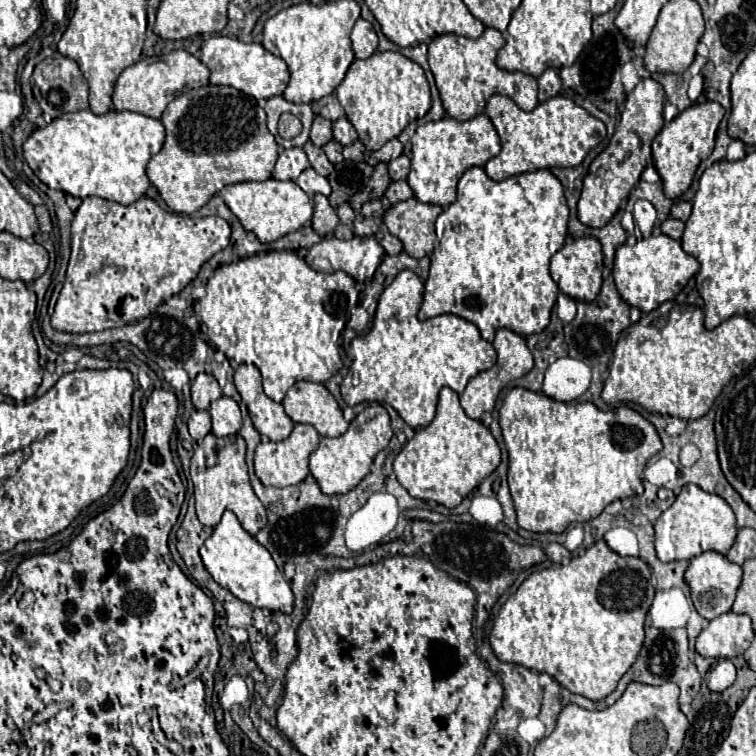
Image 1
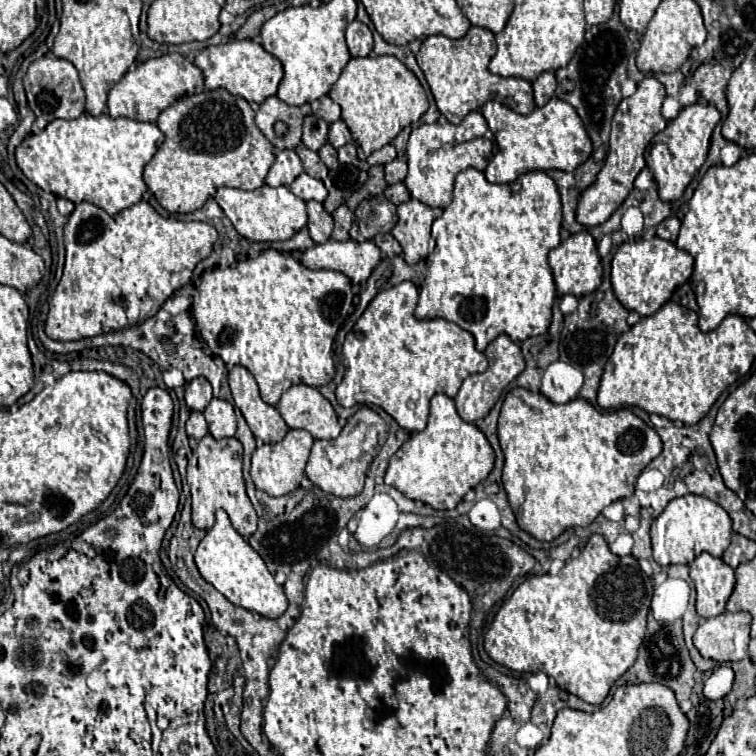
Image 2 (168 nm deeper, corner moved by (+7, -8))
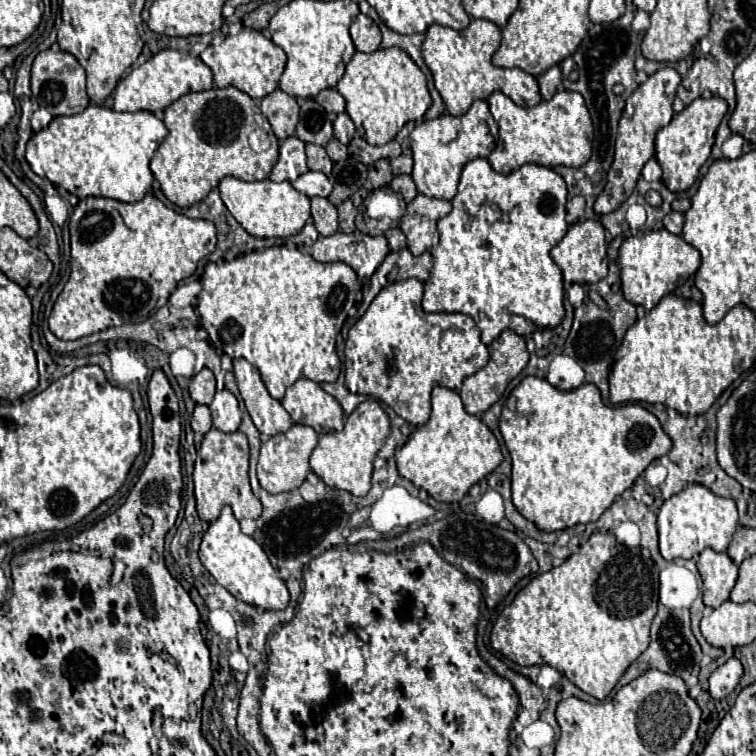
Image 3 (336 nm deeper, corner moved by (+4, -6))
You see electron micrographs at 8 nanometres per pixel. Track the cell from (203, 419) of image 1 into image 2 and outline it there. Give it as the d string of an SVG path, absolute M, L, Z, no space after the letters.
M191 412L189 420L187 420L187 434L195 436L195 438L203 438L207 432L209 432L209 428L207 428L207 422L205 422L203 414L201 412Z

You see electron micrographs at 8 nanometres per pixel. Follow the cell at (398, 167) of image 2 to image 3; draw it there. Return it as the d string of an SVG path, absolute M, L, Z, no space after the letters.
M398 156L392 160L392 174L411 174L413 169L413 158L410 156Z

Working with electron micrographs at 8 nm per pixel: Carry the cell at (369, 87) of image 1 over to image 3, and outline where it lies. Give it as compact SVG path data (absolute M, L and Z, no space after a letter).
M382 48L376 50L372 54L364 54L364 52L356 52L352 56L352 60L346 64L346 72L340 78L336 90L344 96L346 100L346 112L352 118L354 124L364 128L366 140L370 144L386 144L390 140L394 140L394 136L400 132L400 128L414 120L414 122L422 122L424 112L430 108L432 98L426 86L426 76L422 74L422 70L414 64L414 60L400 48Z

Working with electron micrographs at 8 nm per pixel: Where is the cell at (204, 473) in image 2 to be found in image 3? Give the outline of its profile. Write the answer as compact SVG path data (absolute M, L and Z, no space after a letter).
M212 428L202 440L194 463L192 474L196 510L200 520L214 522L220 516L222 506L232 506L232 512L238 520L242 518L258 518L262 512L260 500L252 494L248 482L248 440L238 430L232 434L224 434Z

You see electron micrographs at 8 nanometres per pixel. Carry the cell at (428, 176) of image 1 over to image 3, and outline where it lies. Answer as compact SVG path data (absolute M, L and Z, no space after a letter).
M476 100L470 110L464 116L450 116L450 114L442 114L434 120L422 122L420 126L416 126L410 132L410 146L414 152L414 170L412 170L412 180L418 188L420 194L430 196L430 198L440 198L440 200L452 200L456 194L456 186L462 174L462 168L466 166L466 162L474 160L474 158L486 158L492 150L494 150L494 136L492 130L496 130L496 122L488 110L488 104L484 100Z

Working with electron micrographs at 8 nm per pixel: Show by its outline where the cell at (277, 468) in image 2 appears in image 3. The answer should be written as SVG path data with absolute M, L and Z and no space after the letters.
M294 424L284 434L270 436L262 444L260 456L258 456L258 482L260 482L260 486L270 494L280 494L280 492L288 492L288 490L298 488L306 480L306 474L310 472L308 458L310 458L312 450L316 448L316 444L318 444L318 434L314 432L314 428L302 426L302 424Z

